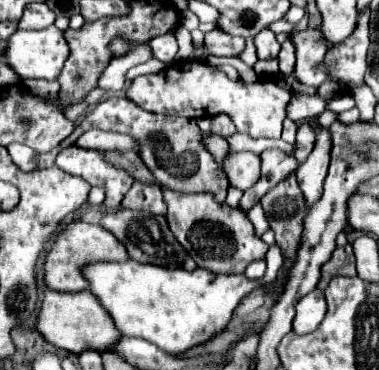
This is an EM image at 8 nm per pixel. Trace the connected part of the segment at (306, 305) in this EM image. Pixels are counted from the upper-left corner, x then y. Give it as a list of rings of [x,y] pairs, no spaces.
[[[315,289],[309,295],[301,297],[299,303],[295,305],[295,319],[293,319],[293,331],[303,335],[315,331],[319,323],[323,321],[327,307],[325,307],[325,297],[323,291]]]

